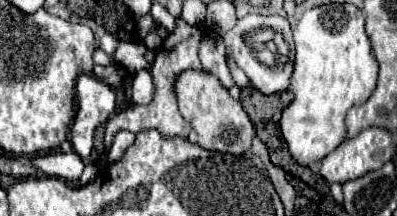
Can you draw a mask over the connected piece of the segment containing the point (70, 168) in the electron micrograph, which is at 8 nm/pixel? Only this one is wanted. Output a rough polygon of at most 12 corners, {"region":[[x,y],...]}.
{"region":[[75,152],[37,156],[47,176],[77,180],[83,162]]}

